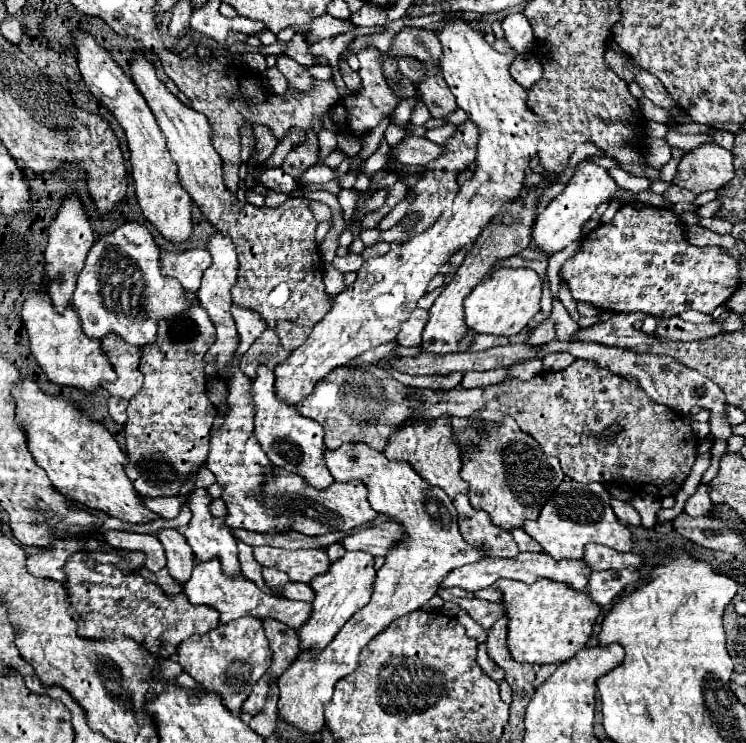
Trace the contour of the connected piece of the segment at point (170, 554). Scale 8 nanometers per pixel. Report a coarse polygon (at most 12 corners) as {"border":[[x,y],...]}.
{"border":[[178,528],[156,532],[168,558],[168,570],[186,582],[194,554]]}

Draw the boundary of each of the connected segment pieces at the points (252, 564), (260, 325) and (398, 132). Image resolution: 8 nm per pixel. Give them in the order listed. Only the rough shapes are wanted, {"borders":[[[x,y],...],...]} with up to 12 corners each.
{"borders":[[[238,540],[242,574],[258,586],[264,582],[262,566],[254,560],[252,548]],[[232,304],[238,328],[236,358],[268,328],[260,314]],[[390,123],[384,138],[395,147],[404,138],[403,127]]]}

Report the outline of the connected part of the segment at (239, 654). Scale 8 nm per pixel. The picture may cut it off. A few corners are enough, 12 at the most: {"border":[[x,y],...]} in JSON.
{"border":[[262,620],[190,636],[174,660],[242,716],[270,668]]}

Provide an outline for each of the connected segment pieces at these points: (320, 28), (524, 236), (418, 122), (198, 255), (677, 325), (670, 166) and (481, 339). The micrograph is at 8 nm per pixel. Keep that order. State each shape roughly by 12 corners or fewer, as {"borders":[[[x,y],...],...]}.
{"borders":[[[328,14],[312,20],[308,44],[344,34],[348,20]],[[522,192],[476,240],[430,308],[422,348],[460,350],[462,300],[498,258],[530,242],[536,192]],[[422,102],[412,110],[414,126],[424,126],[432,116]],[[204,248],[160,254],[162,270],[186,292],[200,288],[212,264]],[[674,316],[660,320],[662,340],[704,340],[720,334],[722,320],[688,324]],[[672,158],[662,169],[660,180],[671,182],[680,158]],[[476,334],[472,350],[486,350],[504,346],[510,340],[506,336]]]}

